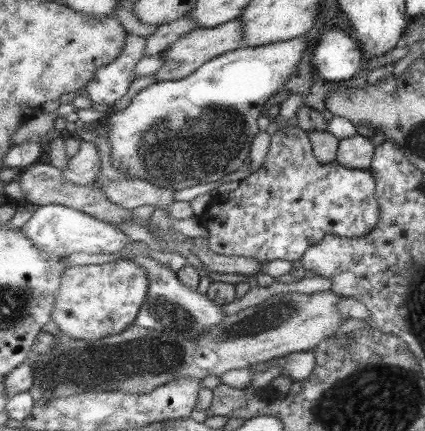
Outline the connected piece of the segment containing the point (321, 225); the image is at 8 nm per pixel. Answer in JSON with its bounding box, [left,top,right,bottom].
[198,127,381,263]

